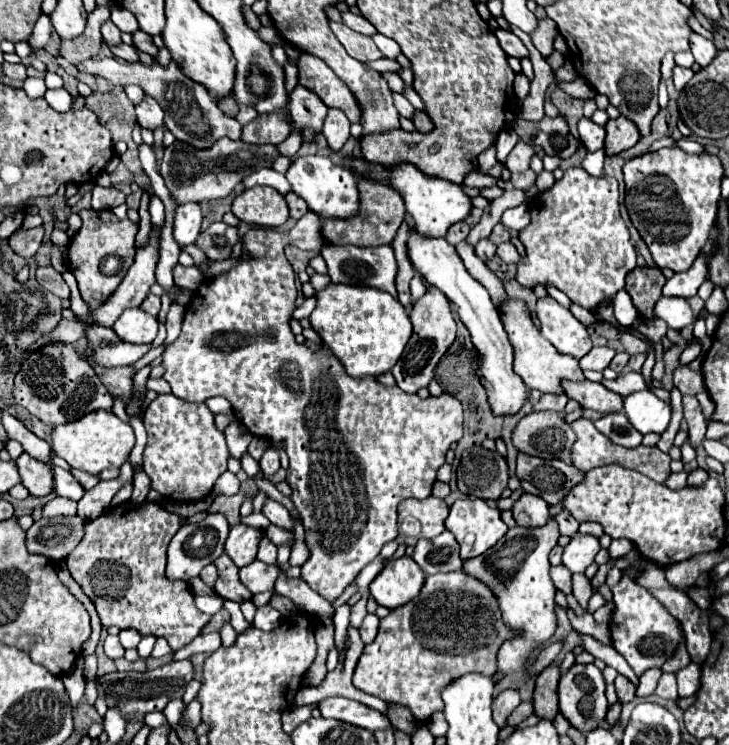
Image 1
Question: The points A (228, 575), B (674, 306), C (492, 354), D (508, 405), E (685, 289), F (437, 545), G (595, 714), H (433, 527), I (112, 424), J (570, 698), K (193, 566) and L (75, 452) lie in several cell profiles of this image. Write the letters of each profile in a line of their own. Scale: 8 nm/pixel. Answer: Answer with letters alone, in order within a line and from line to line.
A
B
C D
E
F
G J
H
I L
K

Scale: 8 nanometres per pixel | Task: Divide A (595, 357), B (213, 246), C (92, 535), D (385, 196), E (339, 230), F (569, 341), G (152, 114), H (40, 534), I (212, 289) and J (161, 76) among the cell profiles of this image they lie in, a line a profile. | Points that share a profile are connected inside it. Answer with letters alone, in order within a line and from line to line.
A
B
C
D E
F
G
H
I
J

